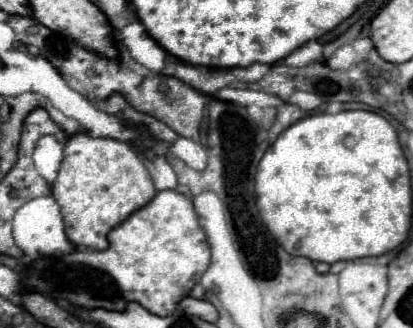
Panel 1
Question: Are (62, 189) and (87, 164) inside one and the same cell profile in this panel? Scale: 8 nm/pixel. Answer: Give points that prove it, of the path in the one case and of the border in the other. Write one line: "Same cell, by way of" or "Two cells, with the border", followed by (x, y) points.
Same cell, by way of (61, 192), (70, 194)

